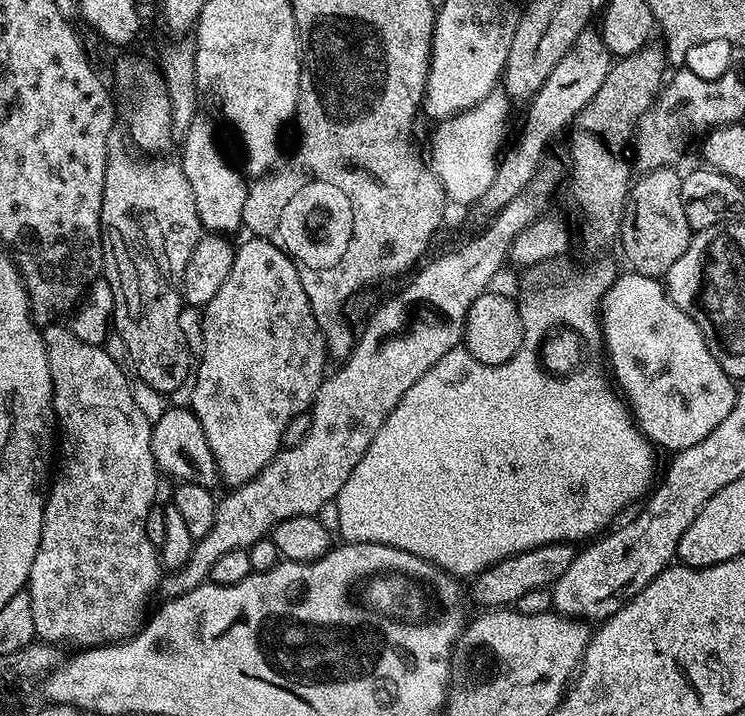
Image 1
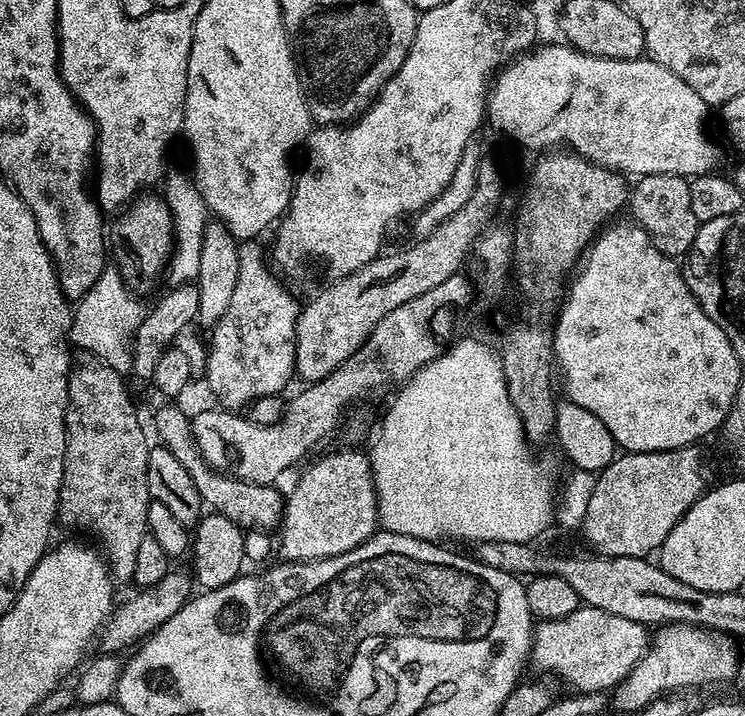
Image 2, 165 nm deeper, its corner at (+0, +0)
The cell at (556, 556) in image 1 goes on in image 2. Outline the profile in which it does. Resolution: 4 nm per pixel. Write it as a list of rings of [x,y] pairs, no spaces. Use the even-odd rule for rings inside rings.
[[[689,446],[687,448],[666,450],[665,452],[624,452],[623,454],[617,455],[615,460],[602,469],[594,479],[593,490],[590,494],[588,513],[585,515],[582,525],[584,540],[592,547],[592,550],[595,550],[601,556],[651,557],[653,553],[659,549],[660,544],[666,538],[666,534],[670,534],[670,530],[674,530],[674,526],[684,517],[684,515],[686,515],[686,513],[688,513],[690,506],[694,506],[694,502],[697,498],[704,495],[706,489],[709,487],[708,464],[704,461],[704,456],[698,449],[699,447]]]

